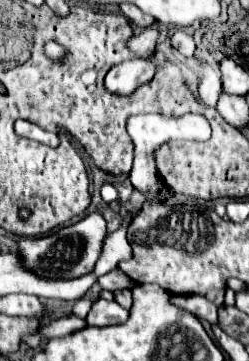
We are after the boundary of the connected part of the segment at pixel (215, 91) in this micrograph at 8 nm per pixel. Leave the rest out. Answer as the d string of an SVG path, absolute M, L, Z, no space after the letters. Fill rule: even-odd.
M197 57L199 65L201 65L201 83L199 83L199 97L205 105L209 107L215 107L215 99L219 97L219 91L221 91L221 75L211 69L205 61L201 61Z

